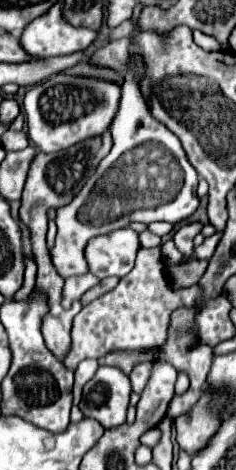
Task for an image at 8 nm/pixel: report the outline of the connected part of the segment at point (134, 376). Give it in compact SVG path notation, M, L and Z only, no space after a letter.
M148 360L148 362L140 362L132 372L130 372L130 382L132 391L141 394L146 386L148 380L150 380L150 372L152 372L152 366L154 362Z

